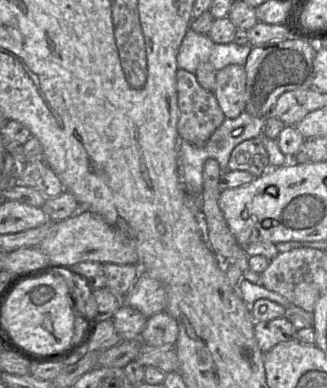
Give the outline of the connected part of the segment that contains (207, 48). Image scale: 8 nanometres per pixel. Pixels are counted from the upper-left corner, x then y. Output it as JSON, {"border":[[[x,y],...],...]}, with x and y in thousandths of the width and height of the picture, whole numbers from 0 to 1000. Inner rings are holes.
{"border":[[[578,75],[541,137],[541,168],[550,178],[596,191],[615,160],[639,160],[661,183],[706,168],[749,168],[771,116],[657,111],[633,88],[609,88]]]}

